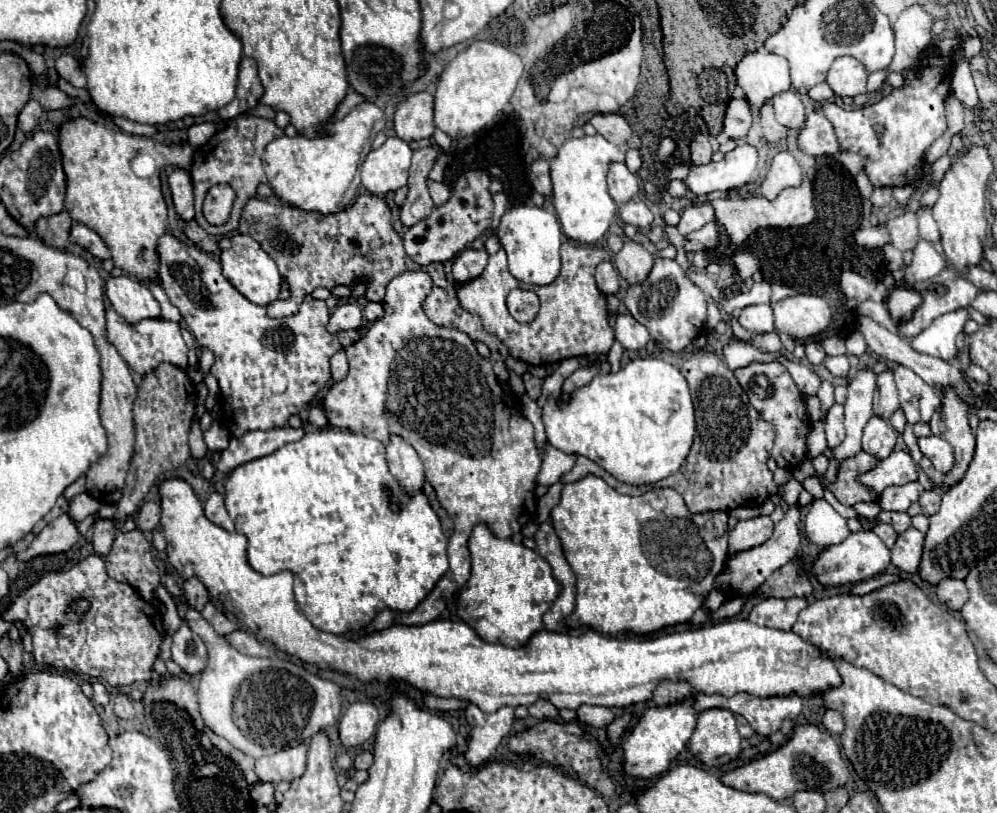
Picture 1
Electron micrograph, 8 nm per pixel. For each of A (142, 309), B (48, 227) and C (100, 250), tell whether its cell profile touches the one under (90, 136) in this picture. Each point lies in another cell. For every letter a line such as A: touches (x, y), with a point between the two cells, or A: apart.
A: touches (132, 276)
B: touches (70, 215)
C: touches (96, 233)

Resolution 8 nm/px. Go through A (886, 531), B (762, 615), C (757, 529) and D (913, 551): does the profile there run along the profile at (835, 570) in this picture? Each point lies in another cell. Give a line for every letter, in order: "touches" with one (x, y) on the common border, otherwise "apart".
A: touches (881, 539)
B: apart
C: apart
D: touches (890, 556)

